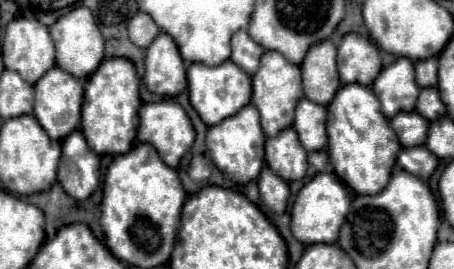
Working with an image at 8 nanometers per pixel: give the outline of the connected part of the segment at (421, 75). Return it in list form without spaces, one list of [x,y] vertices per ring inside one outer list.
[[[437,57],[417,61],[415,79],[419,87],[435,87],[437,85]]]

